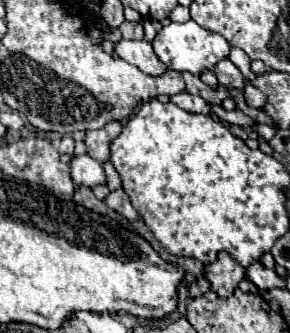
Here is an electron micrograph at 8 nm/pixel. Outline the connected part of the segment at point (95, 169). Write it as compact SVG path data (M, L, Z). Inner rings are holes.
M89 154L73 156L69 170L71 170L71 178L77 186L93 188L93 186L105 182L105 174L103 174L101 164L97 160L93 160Z

